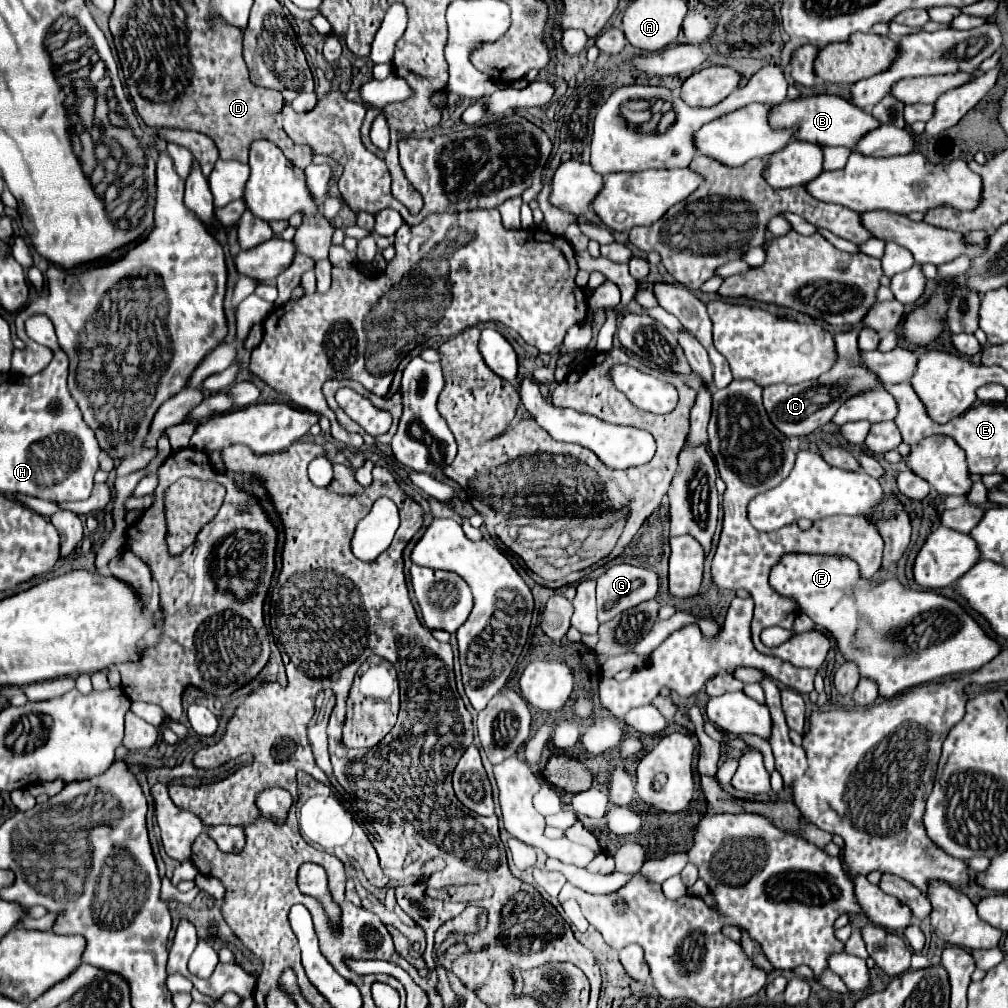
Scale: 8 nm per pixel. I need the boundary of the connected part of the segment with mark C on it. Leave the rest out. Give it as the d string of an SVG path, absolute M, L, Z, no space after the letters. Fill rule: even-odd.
M858 329L842 331L836 335L838 363L822 377L800 385L778 383L778 385L764 387L764 409L778 431L782 431L786 437L806 437L820 425L828 423L834 417L836 409L846 401L846 397L852 397L868 387L882 387L876 375L872 375L868 369L860 365L858 347L854 339L858 339Z

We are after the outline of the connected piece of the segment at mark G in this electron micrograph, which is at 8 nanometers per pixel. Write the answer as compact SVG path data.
M614 563L598 575L598 621L606 623L620 611L654 599L658 593L658 577L654 571L628 563Z

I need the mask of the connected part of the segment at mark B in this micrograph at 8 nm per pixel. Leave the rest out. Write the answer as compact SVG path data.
M812 95L812 97L800 97L796 101L788 101L784 105L776 105L770 113L772 127L792 127L798 125L796 139L818 143L822 147L826 145L842 145L848 149L854 149L858 139L862 139L868 131L878 129L878 119L872 117L872 113L866 113L858 107L854 107L850 101L840 99L836 95Z

